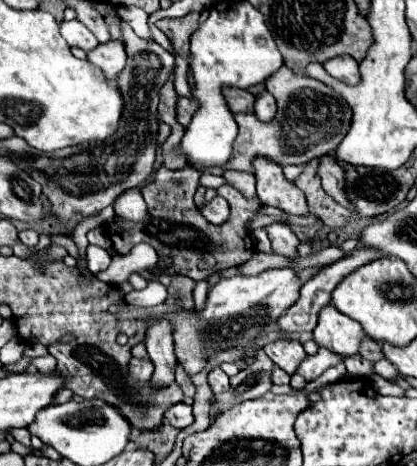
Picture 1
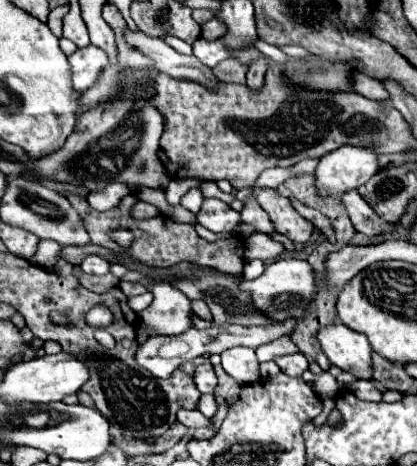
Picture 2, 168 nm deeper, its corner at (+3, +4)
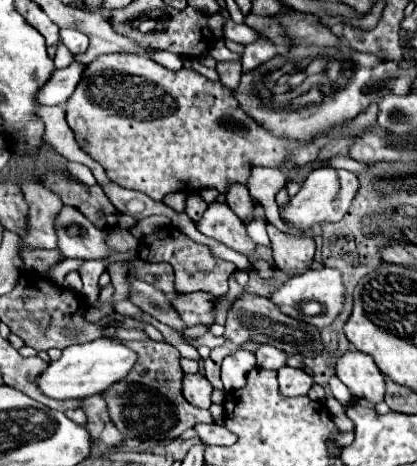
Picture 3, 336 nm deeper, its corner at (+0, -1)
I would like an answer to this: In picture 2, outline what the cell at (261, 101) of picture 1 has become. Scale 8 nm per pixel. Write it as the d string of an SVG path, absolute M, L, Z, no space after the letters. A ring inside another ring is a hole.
M258 59L248 67L248 89L250 91L260 91L264 85L264 73L266 73L266 61Z

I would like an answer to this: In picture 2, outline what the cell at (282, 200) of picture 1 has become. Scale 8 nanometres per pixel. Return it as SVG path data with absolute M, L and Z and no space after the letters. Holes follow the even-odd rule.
M260 189L256 195L260 207L270 215L278 233L286 235L296 243L306 243L312 235L312 223L304 219L294 207L292 201L282 195L278 189Z

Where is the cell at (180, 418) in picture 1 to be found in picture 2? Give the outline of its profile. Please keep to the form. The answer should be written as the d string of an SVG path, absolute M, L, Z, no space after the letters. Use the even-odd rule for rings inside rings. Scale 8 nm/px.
M180 409L180 411L178 411L178 421L180 421L182 425L190 427L190 429L196 429L196 427L208 427L208 425L210 425L210 419L204 417L198 409L192 409L192 411Z

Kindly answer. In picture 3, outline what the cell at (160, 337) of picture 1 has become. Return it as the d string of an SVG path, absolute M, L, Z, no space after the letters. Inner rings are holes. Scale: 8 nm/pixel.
M193 292L193 294L177 296L173 304L179 316L183 316L183 322L187 326L195 326L195 324L211 326L215 322L215 314L213 314L215 298L207 292Z

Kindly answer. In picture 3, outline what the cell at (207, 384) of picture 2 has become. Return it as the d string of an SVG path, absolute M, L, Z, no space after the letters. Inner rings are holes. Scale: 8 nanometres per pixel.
M187 374L183 376L183 396L189 404L197 408L209 408L211 406L211 384L201 374Z

